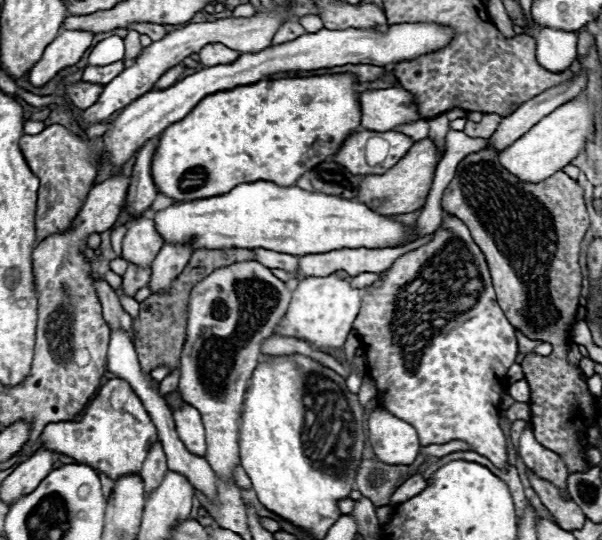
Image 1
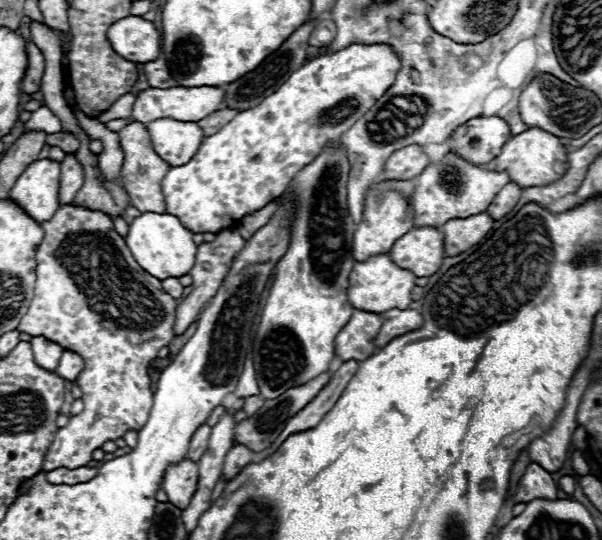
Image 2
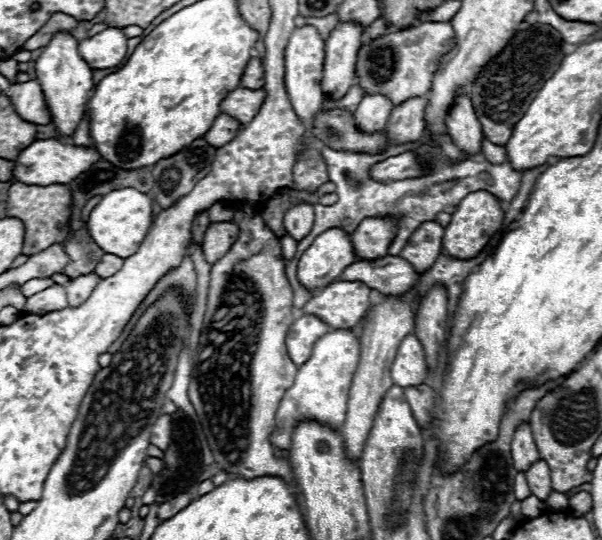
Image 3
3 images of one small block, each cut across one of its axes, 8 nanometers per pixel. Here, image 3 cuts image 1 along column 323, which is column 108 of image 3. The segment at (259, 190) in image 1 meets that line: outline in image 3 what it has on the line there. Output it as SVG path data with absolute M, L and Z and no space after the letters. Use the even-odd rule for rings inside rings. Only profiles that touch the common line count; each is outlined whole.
M120 188L108 192L90 212L88 216L88 232L106 250L108 254L114 254L118 258L128 258L138 250L138 246L144 242L144 236L148 234L152 224L152 200L148 194L136 190L136 188Z

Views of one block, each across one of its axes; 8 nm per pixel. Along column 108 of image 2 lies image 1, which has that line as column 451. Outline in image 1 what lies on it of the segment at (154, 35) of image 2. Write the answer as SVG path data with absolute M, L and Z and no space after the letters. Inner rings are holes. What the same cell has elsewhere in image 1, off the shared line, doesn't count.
M416 22L416 24L392 24L386 32L376 28L348 28L348 30L328 30L322 28L314 34L302 34L292 42L284 42L278 46L264 48L260 52L242 54L232 64L220 64L202 68L186 76L184 80L176 82L166 90L152 90L128 104L122 114L110 122L110 130L104 134L106 154L104 162L114 166L122 166L142 144L160 132L164 132L170 124L182 120L200 100L210 94L232 90L236 86L248 86L262 78L268 78L276 72L298 72L298 70L318 70L318 68L332 68L344 64L374 64L374 66L394 66L396 62L404 62L408 58L420 58L424 54L432 54L432 50L442 50L452 42L454 30L450 26L440 26L434 22Z

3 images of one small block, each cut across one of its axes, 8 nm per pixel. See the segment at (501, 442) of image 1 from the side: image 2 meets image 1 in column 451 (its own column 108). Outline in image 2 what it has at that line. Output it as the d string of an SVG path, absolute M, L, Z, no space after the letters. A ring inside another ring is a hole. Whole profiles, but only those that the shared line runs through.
M62 206L48 222L42 222L44 240L36 254L36 288L30 310L22 318L18 330L30 336L46 336L58 342L64 350L76 352L84 360L84 370L78 376L82 388L84 410L68 418L64 428L58 428L50 450L44 456L42 470L78 468L92 460L92 452L104 442L116 442L128 430L142 430L152 408L152 390L148 368L158 356L158 350L174 338L174 320L178 300L162 290L158 278L146 274L132 258L124 238L114 232L112 218L100 210L82 206Z

